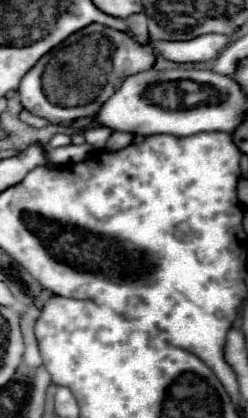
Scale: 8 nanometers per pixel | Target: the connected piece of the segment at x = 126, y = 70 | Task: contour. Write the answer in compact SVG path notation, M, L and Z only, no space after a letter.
M93 22L65 38L61 46L45 54L23 76L19 84L21 104L31 114L47 118L51 124L71 126L77 130L99 128L95 122L99 106L103 106L121 88L125 78L153 68L155 60L157 56L127 32Z

